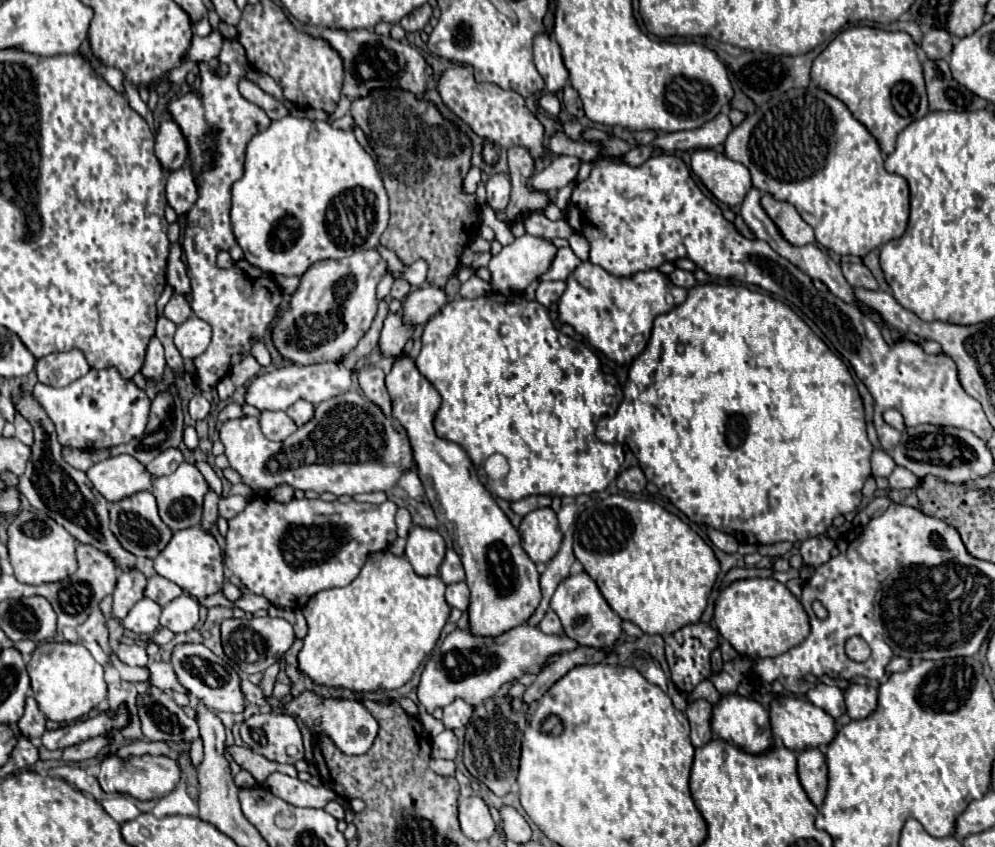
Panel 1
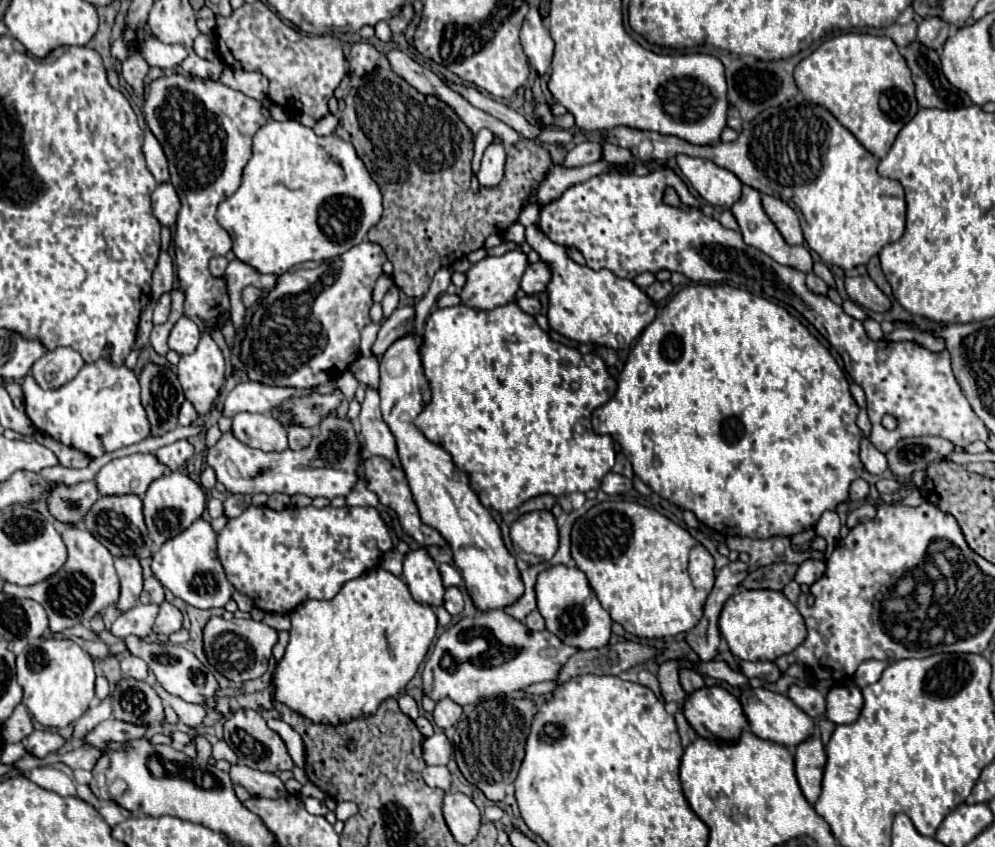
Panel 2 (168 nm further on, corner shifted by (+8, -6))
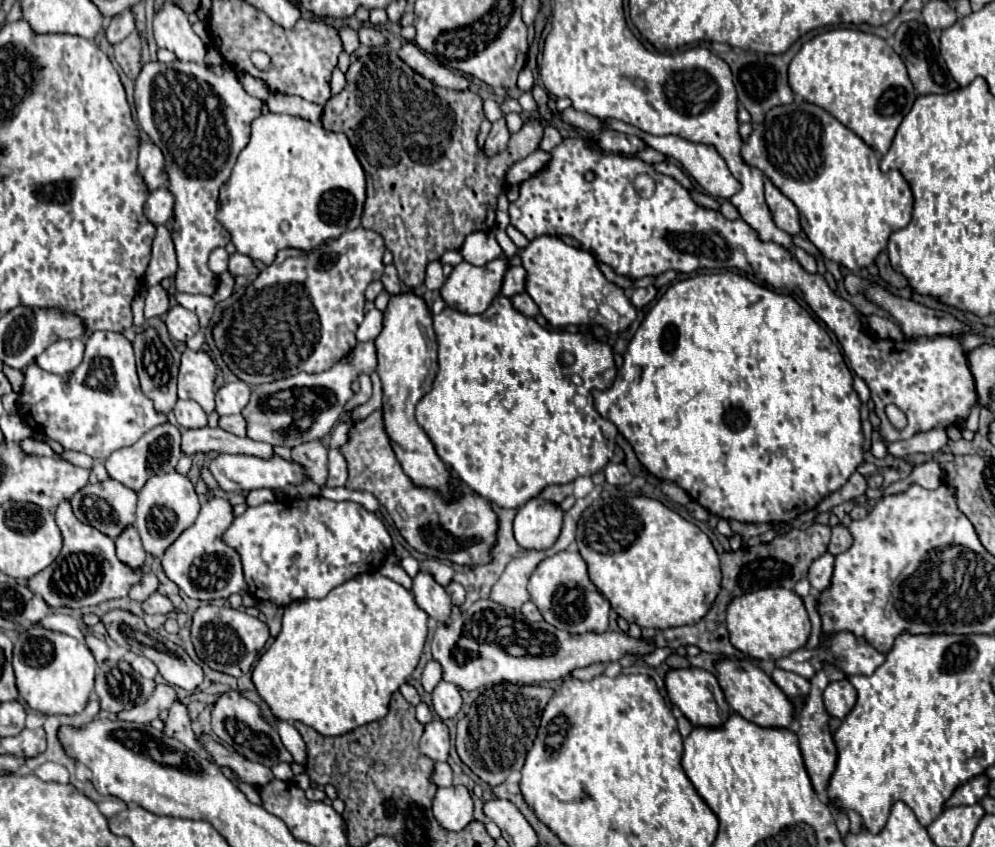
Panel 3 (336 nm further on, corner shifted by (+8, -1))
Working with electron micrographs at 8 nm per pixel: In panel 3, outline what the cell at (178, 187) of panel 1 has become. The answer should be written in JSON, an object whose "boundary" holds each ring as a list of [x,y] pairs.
{"boundary":[[[156,189],[148,195],[148,201],[144,205],[144,215],[154,225],[164,225],[172,217],[174,197],[168,189]]]}

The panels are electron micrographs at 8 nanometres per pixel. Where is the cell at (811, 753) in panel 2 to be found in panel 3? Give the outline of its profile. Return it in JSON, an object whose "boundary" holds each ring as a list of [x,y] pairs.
{"boundary":[[[825,665],[822,670],[816,673],[816,677],[810,679],[810,695],[808,695],[808,701],[806,701],[806,707],[800,711],[798,715],[798,723],[800,723],[800,729],[798,729],[798,739],[800,739],[800,749],[802,749],[802,757],[804,757],[804,765],[806,765],[806,771],[812,779],[812,785],[818,793],[818,797],[822,801],[828,799],[828,783],[830,783],[830,777],[836,769],[836,759],[838,759],[838,751],[836,751],[836,745],[834,745],[834,739],[832,739],[832,733],[828,729],[828,721],[830,721],[830,715],[826,713],[824,709],[824,703],[822,703],[822,691],[826,689],[826,685],[833,681],[841,681],[845,679],[845,673],[836,666]]]}

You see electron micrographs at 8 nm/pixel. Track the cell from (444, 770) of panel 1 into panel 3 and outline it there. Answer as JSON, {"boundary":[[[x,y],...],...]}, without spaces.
{"boundary":[[[436,763],[434,767],[434,783],[438,787],[450,787],[452,785],[452,769],[448,763]]]}

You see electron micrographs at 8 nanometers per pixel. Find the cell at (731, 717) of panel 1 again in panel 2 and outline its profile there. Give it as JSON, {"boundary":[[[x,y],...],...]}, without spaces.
{"boundary":[[[720,686],[702,688],[690,694],[684,704],[684,714],[698,736],[706,740],[708,734],[714,734],[720,740],[734,742],[748,726],[738,698]]]}

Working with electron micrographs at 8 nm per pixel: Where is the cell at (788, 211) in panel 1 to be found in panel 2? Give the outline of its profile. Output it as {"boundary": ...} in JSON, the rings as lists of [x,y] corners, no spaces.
{"boundary":[[[764,194],[762,196],[762,208],[764,208],[766,216],[774,222],[774,226],[780,230],[782,238],[788,244],[792,244],[792,246],[804,244],[804,236],[802,236],[802,230],[800,230],[798,216],[796,216],[796,212],[786,202],[782,202],[776,196]]]}

